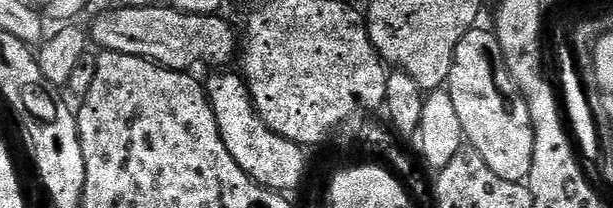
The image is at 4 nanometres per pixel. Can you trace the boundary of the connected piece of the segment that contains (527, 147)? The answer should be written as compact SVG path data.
M474 27L465 33L455 47L447 90L455 103L464 140L483 157L483 163L487 163L487 167L491 167L499 179L524 182L533 162L533 125L527 119L521 118L520 121L509 110L497 86L493 65L489 62L489 49L497 49L497 40L492 32L484 33L481 27Z

